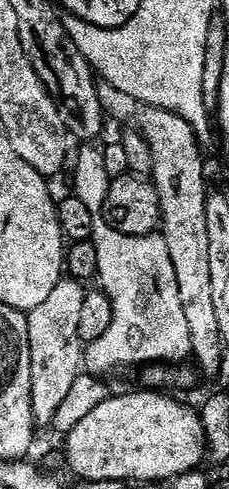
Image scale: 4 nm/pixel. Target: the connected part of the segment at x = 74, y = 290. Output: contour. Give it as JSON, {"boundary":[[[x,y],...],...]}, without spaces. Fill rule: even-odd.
{"boundary":[[[63,278],[51,290],[43,306],[27,313],[27,342],[31,350],[31,402],[34,425],[52,425],[55,412],[63,404],[71,386],[83,372],[83,345],[81,342],[81,315],[83,298],[87,291],[82,281]]]}

